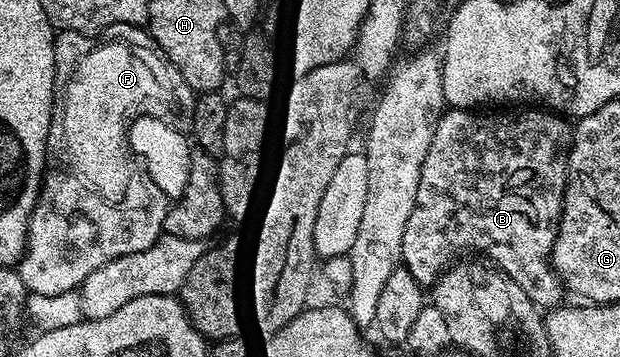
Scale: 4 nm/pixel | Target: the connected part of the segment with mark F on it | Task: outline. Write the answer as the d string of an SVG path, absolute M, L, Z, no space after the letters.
M113 24L110 28L104 28L102 32L96 34L86 34L84 32L66 32L64 30L56 33L53 45L55 46L55 82L53 87L59 99L55 104L55 115L53 124L49 127L49 137L45 147L45 170L41 178L41 193L37 196L37 201L33 207L33 213L29 219L29 229L25 235L25 252L19 261L19 271L21 280L26 289L33 292L39 298L48 298L59 295L63 292L72 292L80 289L81 283L87 278L87 274L95 274L107 262L111 262L120 256L127 254L139 254L139 250L147 250L156 242L157 237L162 235L165 226L165 214L167 211L167 197L155 182L145 173L144 167L135 159L129 150L129 139L127 137L127 122L138 116L150 116L160 120L177 122L177 119L192 121L193 101L195 93L191 86L179 74L179 70L174 64L170 64L160 52L157 51L148 31L144 27L136 24Z

